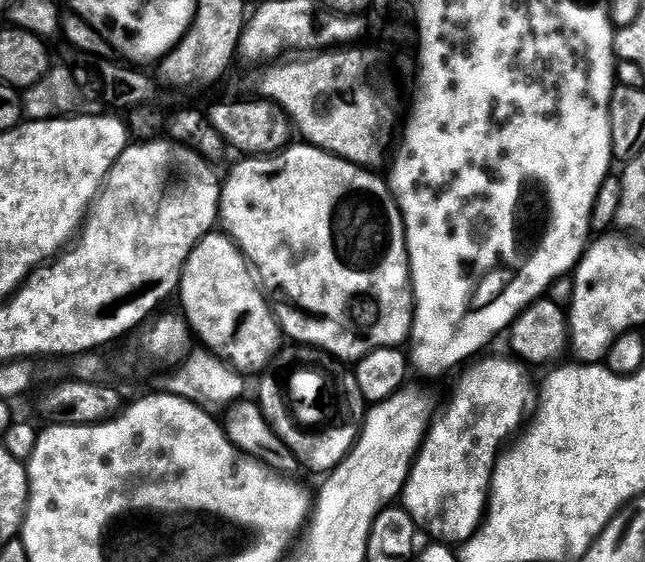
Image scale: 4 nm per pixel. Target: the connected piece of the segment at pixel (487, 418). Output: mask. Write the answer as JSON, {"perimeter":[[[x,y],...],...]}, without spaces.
{"perimeter":[[[492,356],[489,360],[477,359],[459,373],[460,381],[457,382],[448,405],[441,412],[437,411],[429,423],[420,451],[412,461],[408,481],[404,483],[402,506],[414,518],[417,529],[423,535],[425,532],[432,536],[428,538],[441,544],[465,544],[479,530],[486,515],[496,462],[509,443],[508,436],[515,437],[525,427],[533,411],[538,392],[534,384],[532,388],[532,380],[528,377],[529,369],[519,359],[505,356]]]}

